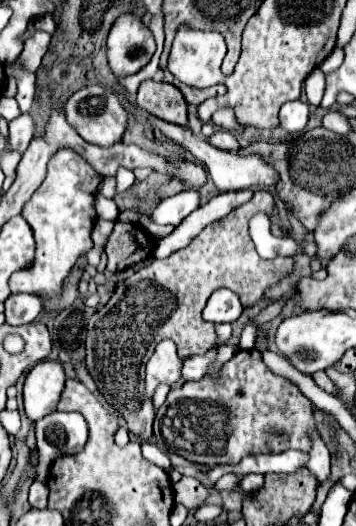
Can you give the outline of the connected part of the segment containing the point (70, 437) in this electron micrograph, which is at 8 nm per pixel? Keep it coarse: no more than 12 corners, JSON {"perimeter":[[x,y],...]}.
{"perimeter":[[54,411],[36,421],[38,471],[48,477],[60,455],[84,449],[80,413]]}

